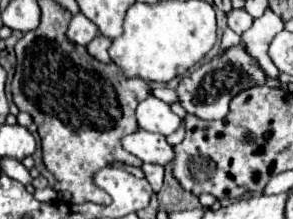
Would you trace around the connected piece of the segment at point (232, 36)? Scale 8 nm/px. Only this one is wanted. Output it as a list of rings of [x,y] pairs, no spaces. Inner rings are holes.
[[[225,29],[223,39],[221,39],[221,49],[219,49],[219,53],[225,53],[229,47],[235,47],[237,43],[239,43],[239,35],[237,35],[235,31],[231,31],[231,29]]]

